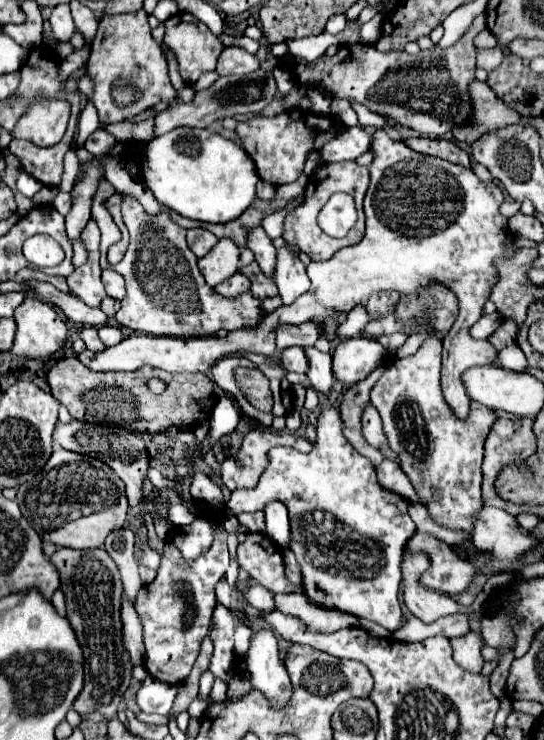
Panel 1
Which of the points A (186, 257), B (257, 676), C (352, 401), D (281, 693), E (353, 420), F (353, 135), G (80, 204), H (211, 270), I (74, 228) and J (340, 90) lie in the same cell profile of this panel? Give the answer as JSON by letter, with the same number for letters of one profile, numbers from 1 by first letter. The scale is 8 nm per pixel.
{"A":1,"B":2,"C":3,"D":2,"E":3,"F":4,"G":5,"H":6,"I":5,"J":7}

